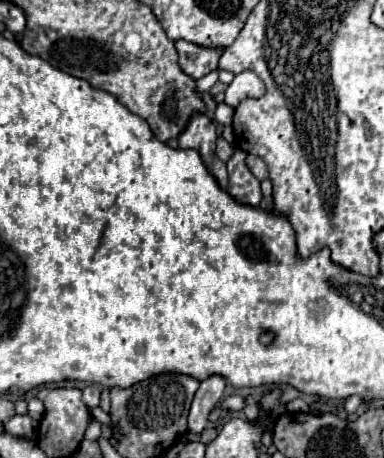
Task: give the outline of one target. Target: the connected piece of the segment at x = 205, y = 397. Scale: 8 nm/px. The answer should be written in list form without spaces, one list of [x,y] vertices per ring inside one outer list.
[[[212,376],[204,382],[200,382],[200,388],[194,396],[190,416],[188,416],[188,430],[194,434],[200,434],[208,422],[210,410],[220,402],[222,392],[226,388],[226,380],[220,376]]]

